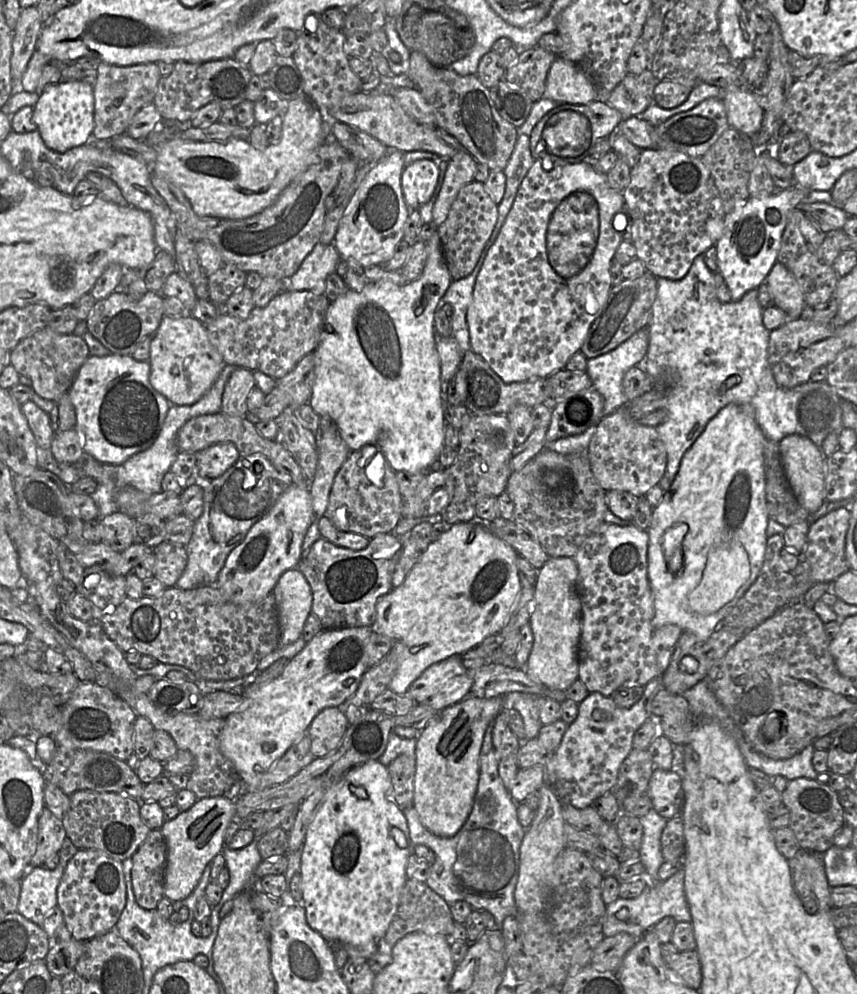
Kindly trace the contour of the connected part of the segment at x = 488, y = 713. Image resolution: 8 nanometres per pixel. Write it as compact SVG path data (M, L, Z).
M468 696L430 719L416 743L414 802L423 826L434 835L452 837L469 817L479 781L479 756L485 731L503 710L503 697Z

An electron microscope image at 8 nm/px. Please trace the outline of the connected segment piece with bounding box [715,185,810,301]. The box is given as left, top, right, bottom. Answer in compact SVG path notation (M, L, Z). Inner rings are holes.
M794 185L785 190L777 190L767 197L749 197L726 214L724 231L715 245L718 272L722 275L732 301L758 288L768 276L781 246L781 239L790 212L800 207L810 190Z

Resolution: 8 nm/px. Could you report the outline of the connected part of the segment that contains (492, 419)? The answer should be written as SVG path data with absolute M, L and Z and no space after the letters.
M470 415L468 423L459 432L456 459L450 467L444 469L444 472L453 480L454 495L439 517L443 523L452 526L456 522L477 521L475 510L477 503L484 498L498 497L506 491L508 479L512 473L510 460L515 446L514 434L506 415Z

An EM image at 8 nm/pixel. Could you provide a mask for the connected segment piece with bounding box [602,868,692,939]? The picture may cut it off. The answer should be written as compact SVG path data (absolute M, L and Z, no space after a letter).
M681 868L664 881L649 882L644 891L636 898L627 899L619 897L606 905L602 929L604 937L625 932L635 939L639 939L666 916L671 916L676 922L691 922L691 913L684 892L684 877L685 871Z

